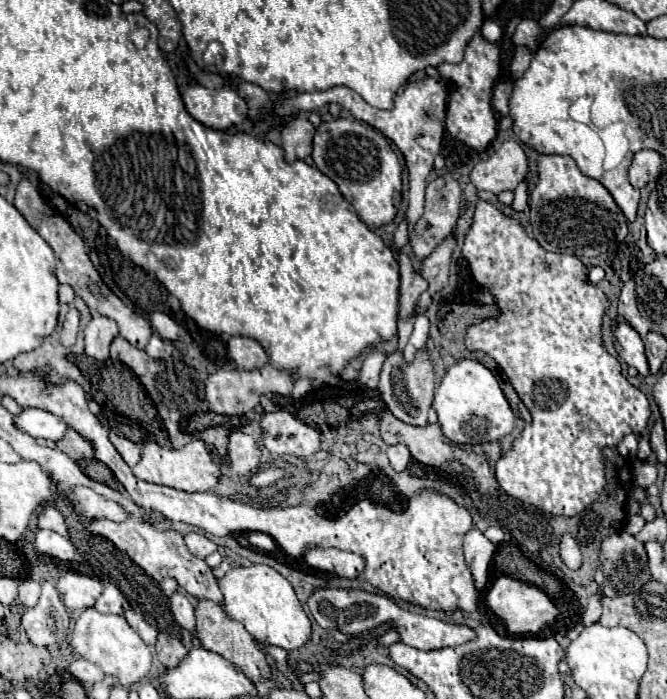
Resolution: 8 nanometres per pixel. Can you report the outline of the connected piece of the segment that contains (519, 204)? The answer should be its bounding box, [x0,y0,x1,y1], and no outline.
[512,182,528,212]

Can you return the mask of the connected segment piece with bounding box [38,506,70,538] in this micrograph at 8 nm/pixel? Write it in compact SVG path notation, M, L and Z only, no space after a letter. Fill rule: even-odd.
M46 506L46 508L40 512L40 516L38 516L38 528L54 530L54 532L66 536L66 538L70 536L70 534L68 534L68 526L66 526L62 514L60 514L54 506Z

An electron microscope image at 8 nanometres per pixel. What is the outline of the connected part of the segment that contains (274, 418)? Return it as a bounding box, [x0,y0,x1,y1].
[260,410,320,458]

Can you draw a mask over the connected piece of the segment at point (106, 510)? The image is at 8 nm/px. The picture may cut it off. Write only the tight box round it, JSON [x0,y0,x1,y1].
[70,486,128,522]

